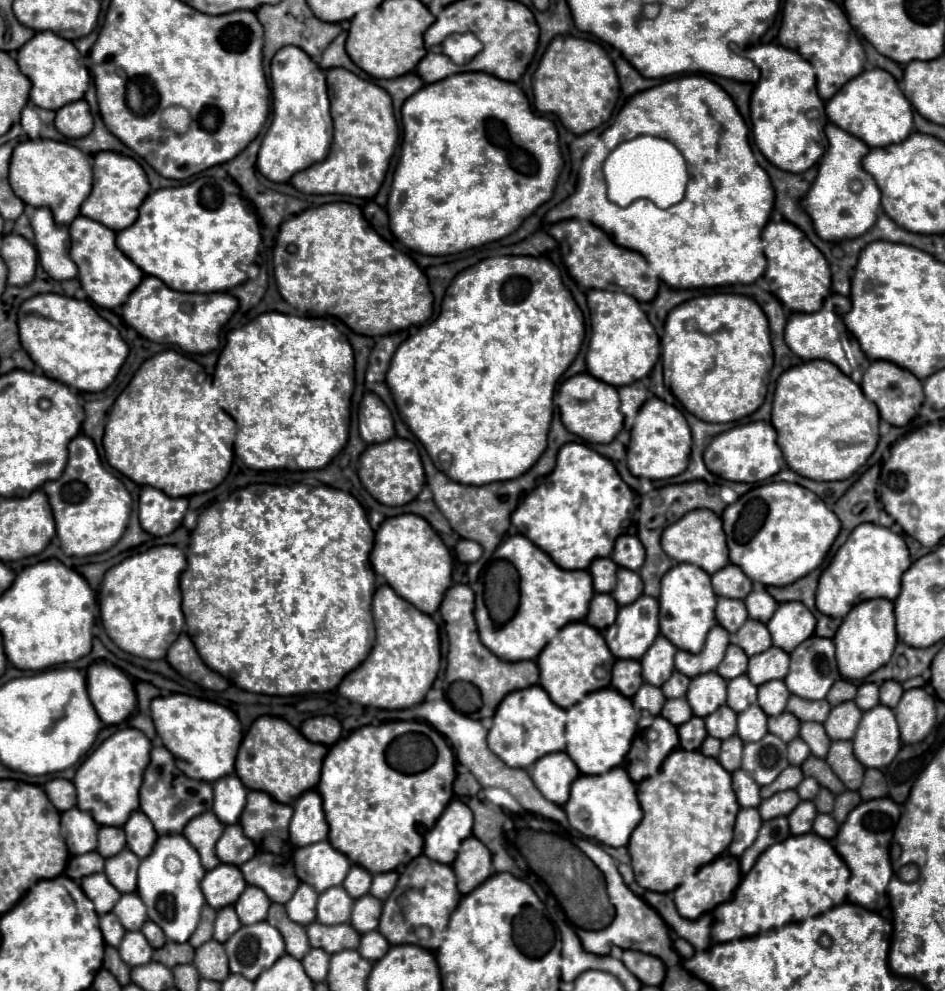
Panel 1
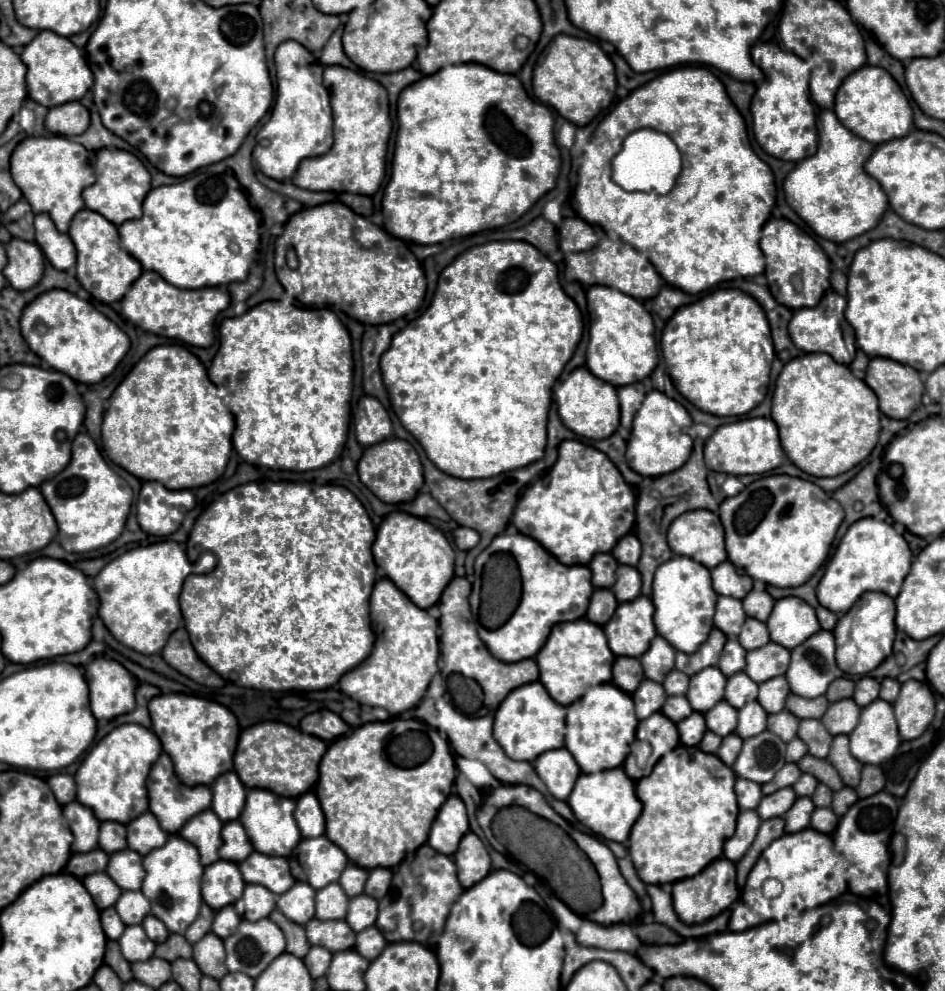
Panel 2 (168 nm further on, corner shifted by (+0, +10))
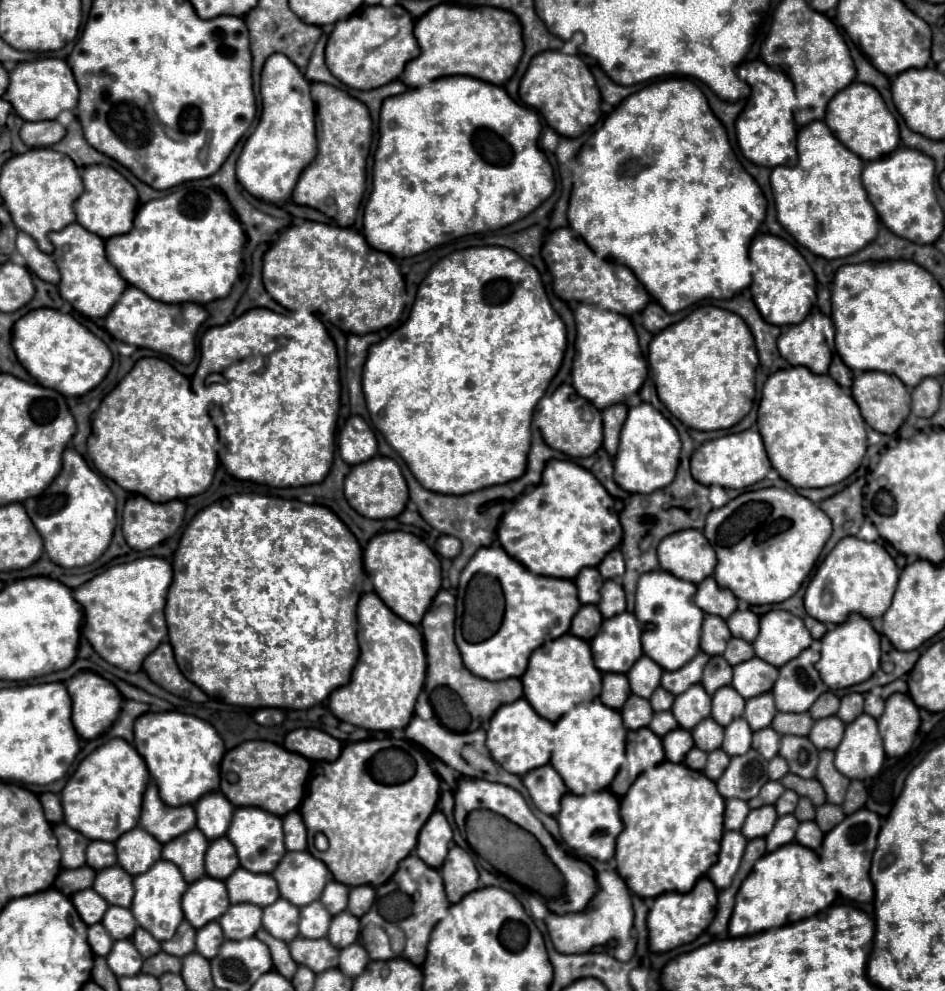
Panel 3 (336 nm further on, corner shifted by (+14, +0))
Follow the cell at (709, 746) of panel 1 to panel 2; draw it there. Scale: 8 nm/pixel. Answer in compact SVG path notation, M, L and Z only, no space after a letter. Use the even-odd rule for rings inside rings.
M707 731L705 737L703 737L703 741L699 743L699 749L703 749L705 753L717 753L719 745L721 745L721 737L715 735L715 733L711 733L711 731Z

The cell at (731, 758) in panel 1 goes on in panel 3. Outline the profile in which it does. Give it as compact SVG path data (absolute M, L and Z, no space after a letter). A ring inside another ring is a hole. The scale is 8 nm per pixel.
M717 749L717 751L711 751L711 753L707 755L707 759L709 759L709 763L707 763L707 767L705 767L703 773L705 773L709 779L717 781L717 779L723 775L725 767L729 765L729 755L725 755L725 751Z

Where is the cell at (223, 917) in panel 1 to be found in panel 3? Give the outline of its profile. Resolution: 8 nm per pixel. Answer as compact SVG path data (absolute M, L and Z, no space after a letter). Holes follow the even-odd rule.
M217 921L207 923L197 931L197 953L203 955L205 959L213 959L213 955L217 955L223 941L225 939L219 923Z

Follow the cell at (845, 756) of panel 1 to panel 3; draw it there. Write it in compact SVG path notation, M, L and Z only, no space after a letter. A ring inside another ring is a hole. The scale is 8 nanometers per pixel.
M821 751L819 753L819 765L817 765L817 781L823 785L827 793L827 801L833 805L841 805L845 799L845 791L849 785L849 779L841 775L833 765L833 751Z

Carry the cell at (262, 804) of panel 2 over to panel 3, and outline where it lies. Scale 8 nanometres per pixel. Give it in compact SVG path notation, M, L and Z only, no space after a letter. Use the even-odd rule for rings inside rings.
M259 807L235 809L227 837L237 847L237 857L241 859L241 867L251 873L271 873L281 861L281 857L285 855L281 817L269 815L267 811L261 811Z

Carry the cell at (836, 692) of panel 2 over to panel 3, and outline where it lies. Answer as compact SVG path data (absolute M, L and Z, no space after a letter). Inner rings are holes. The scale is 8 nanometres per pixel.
M827 691L825 695L821 695L821 699L817 699L817 703L813 703L813 707L809 709L813 719L823 719L823 717L831 717L839 711L839 697L833 695L831 691Z

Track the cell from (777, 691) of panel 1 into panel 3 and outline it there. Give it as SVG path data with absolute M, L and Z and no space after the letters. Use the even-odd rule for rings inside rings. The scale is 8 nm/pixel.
M765 693L765 695L757 695L747 701L743 717L749 723L751 731L759 731L759 729L765 729L771 725L775 713L777 713L777 709L773 703L773 695Z

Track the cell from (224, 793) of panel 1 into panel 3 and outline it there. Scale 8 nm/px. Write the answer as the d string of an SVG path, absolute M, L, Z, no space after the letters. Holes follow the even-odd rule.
M221 791L203 795L195 805L197 829L201 829L209 841L219 839L229 829L233 809L235 807L229 803L229 799L225 799L225 795L221 795Z

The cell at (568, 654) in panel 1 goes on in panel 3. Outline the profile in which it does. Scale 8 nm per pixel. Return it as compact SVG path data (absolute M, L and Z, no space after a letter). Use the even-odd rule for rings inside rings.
M565 633L563 637L553 639L533 651L521 683L525 689L525 699L531 703L531 707L543 719L557 721L575 705L597 699L601 693L601 671L597 671L593 665L589 643L583 639L573 639L573 635Z

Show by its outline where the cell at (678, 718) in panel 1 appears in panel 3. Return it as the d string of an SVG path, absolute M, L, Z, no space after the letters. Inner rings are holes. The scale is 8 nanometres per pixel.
M671 711L655 713L655 715L653 715L653 721L649 723L649 729L651 729L655 735L659 735L659 737L667 735L669 731L673 731L673 729L677 729L677 727L679 727L679 723L675 721L675 717L673 717Z

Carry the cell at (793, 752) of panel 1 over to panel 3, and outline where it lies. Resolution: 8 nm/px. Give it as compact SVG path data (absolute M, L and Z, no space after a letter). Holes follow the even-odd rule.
M779 755L769 761L769 779L771 781L779 781L787 771L789 771L789 767L787 767L785 759L781 759Z

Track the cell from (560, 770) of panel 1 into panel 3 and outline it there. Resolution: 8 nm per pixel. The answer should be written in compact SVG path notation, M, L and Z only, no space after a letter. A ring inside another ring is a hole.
M551 765L529 771L523 777L523 785L527 787L531 801L539 811L543 811L551 817L555 817L559 813L561 797L567 793L567 787Z

